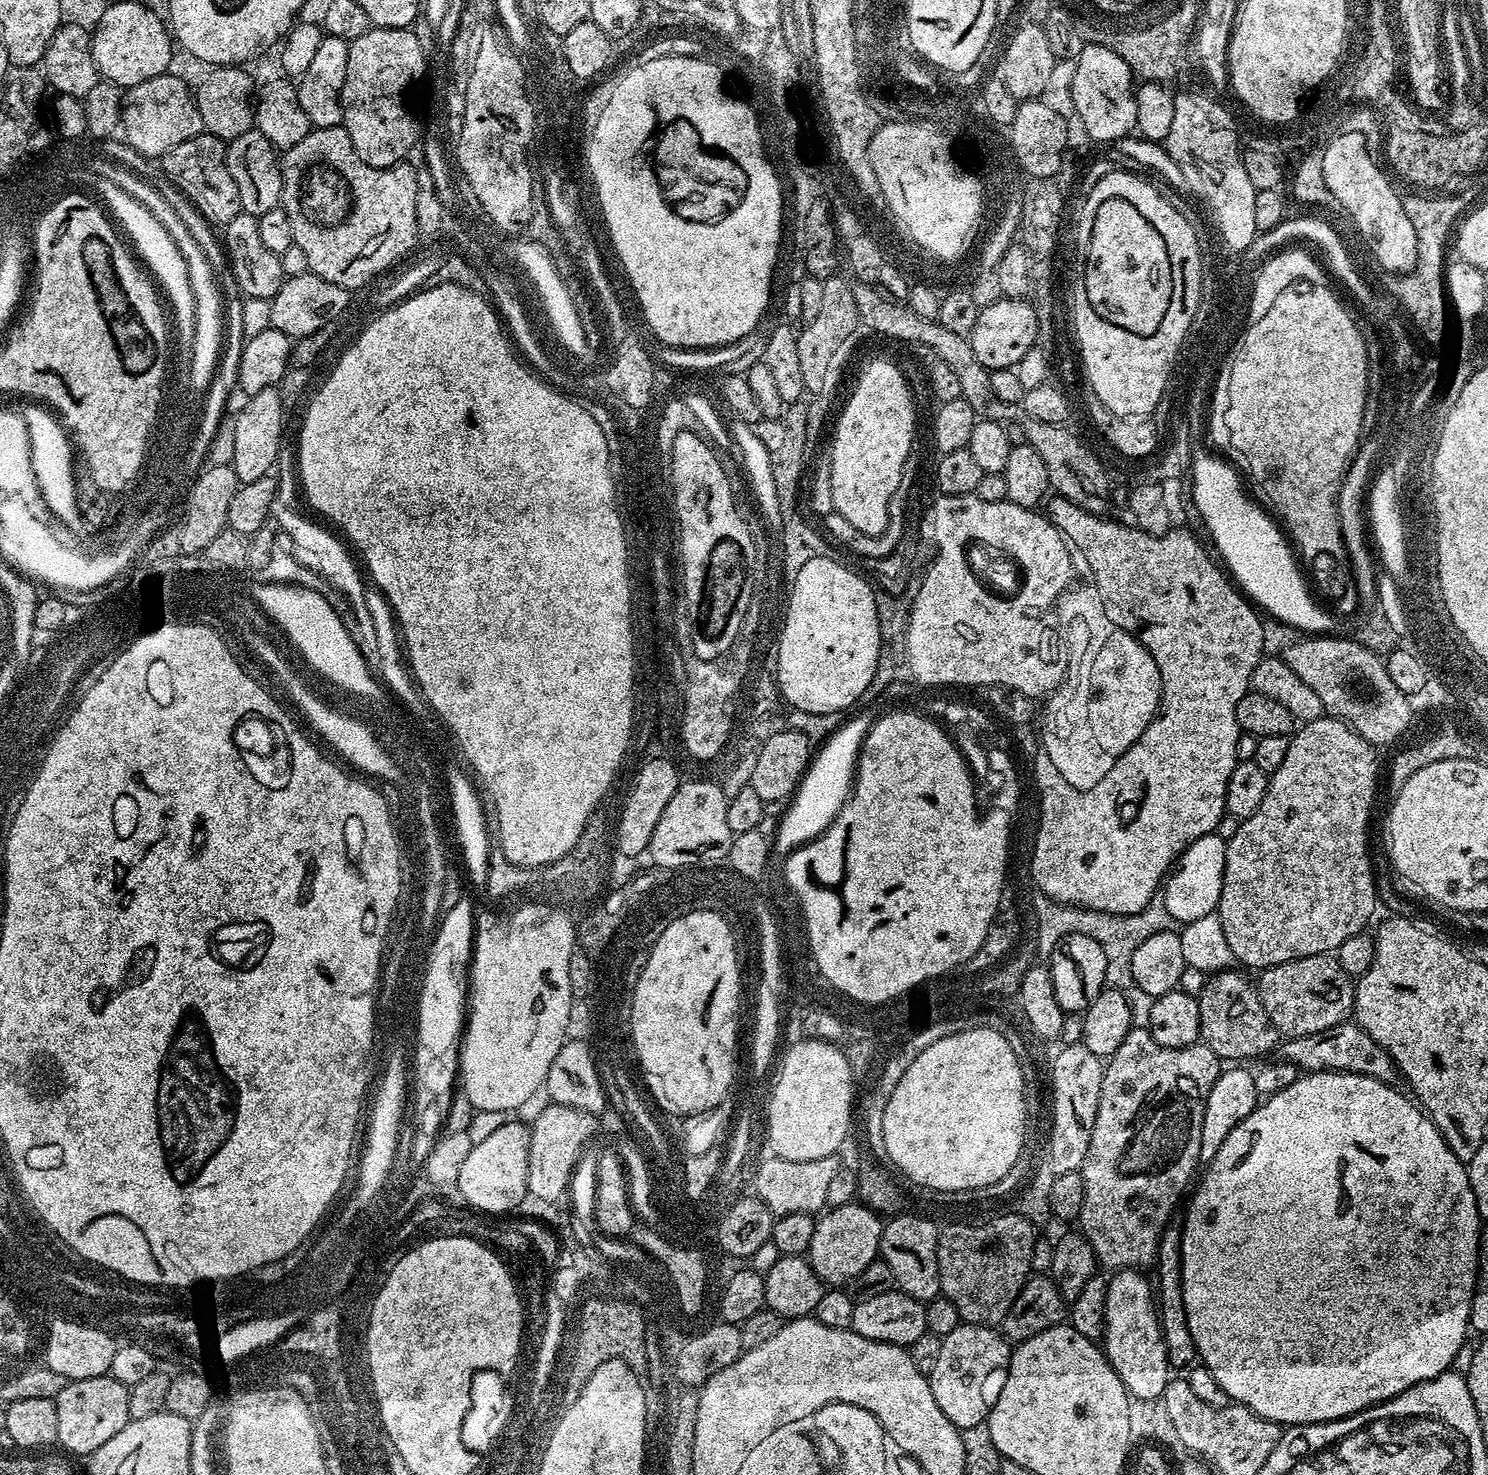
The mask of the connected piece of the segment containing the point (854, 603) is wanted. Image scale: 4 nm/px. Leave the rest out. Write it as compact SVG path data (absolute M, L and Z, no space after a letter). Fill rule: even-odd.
M814 558L813 561L806 562L806 566L795 569L795 573L799 579L796 582L795 596L792 598L792 609L791 612L788 612L788 625L781 626L778 631L780 645L777 646L776 658L774 657L775 682L778 685L779 695L784 700L788 699L792 703L791 707L795 710L806 710L814 714L826 714L830 710L852 708L861 699L863 691L869 686L870 680L874 676L875 667L878 666L881 639L879 636L878 611L875 609L874 588L868 585L858 573L851 572L846 565L840 563L839 559Z

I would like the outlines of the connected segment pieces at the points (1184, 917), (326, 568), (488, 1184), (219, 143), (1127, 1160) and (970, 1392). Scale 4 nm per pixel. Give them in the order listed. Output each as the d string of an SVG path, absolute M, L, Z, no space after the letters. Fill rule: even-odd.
M1213 832L1194 840L1180 856L1163 885L1164 905L1178 924L1185 925L1211 916L1219 907L1227 841L1223 835L1221 837L1218 835L1219 833Z
M284 510L280 514L278 512L276 519L277 518L285 532L294 540L296 545L302 546L310 552L320 552L321 565L319 564L319 567L321 568L321 575L324 576L327 583L335 586L335 588L347 598L349 618L344 621L345 627L357 648L361 650L365 656L369 656L369 663L373 665L377 671L391 672L394 669L400 668L405 661L403 651L400 650L399 647L393 646L389 652L386 652L382 646L378 626L366 602L362 580L358 576L353 562L350 560L350 556L344 546L345 541L337 533L334 533L335 535L332 534L324 527L312 522L294 510Z
M518 1126L509 1127L507 1130L500 1129L491 1134L488 1141L481 1144L473 1144L470 1154L462 1163L461 1173L458 1174L456 1188L476 1208L481 1208L481 1213L508 1212L511 1208L519 1206L528 1196L528 1152L526 1149L525 1131Z
M203 131L194 138L186 138L186 142L178 142L178 146L174 146L174 150L170 150L162 158L164 176L212 226L227 226L242 210L238 186L226 166L227 153L225 141Z
M1144 1026L1133 1027L1122 1046L1107 1057L1098 1114L1094 1118L1084 1165L1079 1171L1084 1183L1084 1201L1078 1228L1101 1265L1104 1263L1111 1270L1144 1270L1147 1264L1157 1263L1160 1236L1173 1219L1172 1211L1184 1187L1193 1183L1192 1171L1201 1163L1204 1107L1221 1071L1220 1057L1202 1042L1189 1048L1158 1046Z
M957 1323L952 1333L942 1337L942 1350L938 1354L938 1362L928 1377L928 1385L934 1394L934 1402L938 1402L938 1410L950 1418L950 1422L958 1429L978 1426L987 1421L990 1400L984 1397L984 1387L992 1380L996 1371L1009 1363L1010 1344L999 1336L995 1327Z

